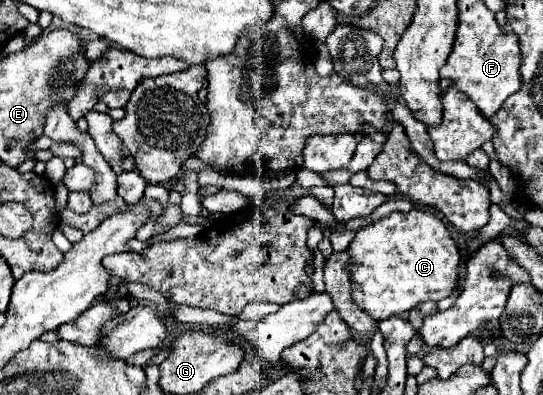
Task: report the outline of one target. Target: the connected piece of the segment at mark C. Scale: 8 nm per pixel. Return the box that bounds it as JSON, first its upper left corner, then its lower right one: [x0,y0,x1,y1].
[348,209,460,321]

